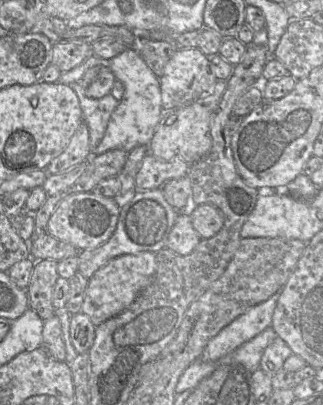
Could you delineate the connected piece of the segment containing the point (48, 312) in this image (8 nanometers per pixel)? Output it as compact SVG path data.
M54 259L36 260L26 288L29 308L43 320L56 314L52 304L52 292L59 277L58 262Z

